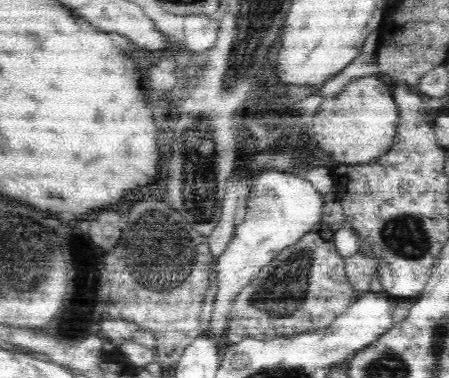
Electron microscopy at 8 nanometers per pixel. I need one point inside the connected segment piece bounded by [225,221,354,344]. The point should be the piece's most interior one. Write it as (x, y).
(305, 286)

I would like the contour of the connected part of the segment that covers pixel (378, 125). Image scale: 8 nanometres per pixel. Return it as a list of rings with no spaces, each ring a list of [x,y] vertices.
[[[370,75],[350,82],[338,96],[322,100],[312,130],[334,165],[364,164],[389,152],[398,130],[398,105],[391,90],[377,75]]]

